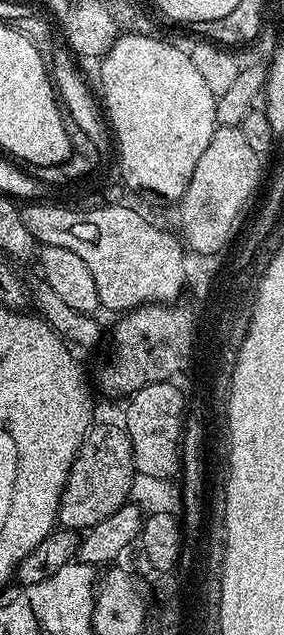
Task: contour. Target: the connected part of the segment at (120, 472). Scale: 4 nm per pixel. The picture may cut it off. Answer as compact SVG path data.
M101 423L89 428L85 440L69 470L65 488L61 490L61 504L57 510L57 522L62 528L84 533L89 528L99 525L103 517L111 517L115 509L130 502L133 491L133 454L131 437L124 426L113 423Z

